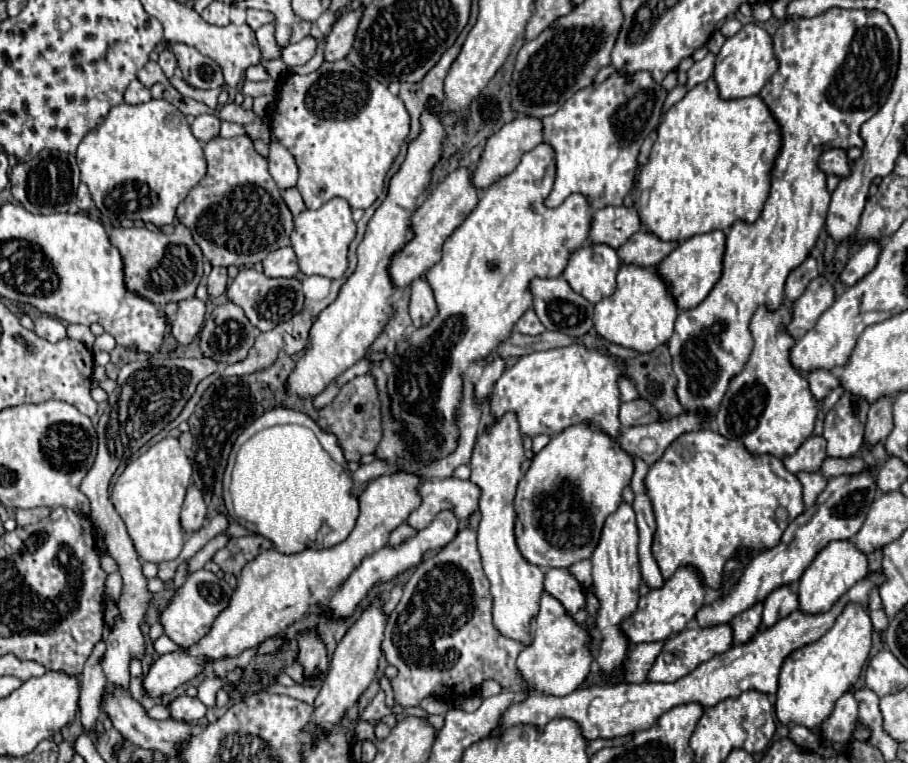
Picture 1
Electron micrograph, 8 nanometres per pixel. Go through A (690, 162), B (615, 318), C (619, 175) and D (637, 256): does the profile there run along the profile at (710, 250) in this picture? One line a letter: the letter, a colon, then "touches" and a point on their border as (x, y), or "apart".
A: touches (701, 234)
B: touches (666, 288)
C: apart
D: touches (668, 254)

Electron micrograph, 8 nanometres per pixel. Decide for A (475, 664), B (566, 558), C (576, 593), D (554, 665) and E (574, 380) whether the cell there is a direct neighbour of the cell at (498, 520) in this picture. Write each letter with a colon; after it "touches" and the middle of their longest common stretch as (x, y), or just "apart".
A: touches (491, 597)
B: touches (513, 530)
C: touches (542, 580)
D: touches (534, 620)
E: touches (514, 417)

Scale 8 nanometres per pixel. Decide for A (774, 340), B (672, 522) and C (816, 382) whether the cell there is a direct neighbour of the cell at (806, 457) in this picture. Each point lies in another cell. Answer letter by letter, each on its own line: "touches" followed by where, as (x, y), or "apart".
A: touches (798, 448)
B: touches (787, 469)
C: apart

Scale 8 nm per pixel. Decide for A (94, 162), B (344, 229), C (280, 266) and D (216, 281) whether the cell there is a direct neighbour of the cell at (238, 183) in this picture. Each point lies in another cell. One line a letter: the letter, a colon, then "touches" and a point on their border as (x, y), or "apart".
A: touches (198, 180)
B: touches (291, 231)
C: touches (275, 250)
D: touches (218, 266)

